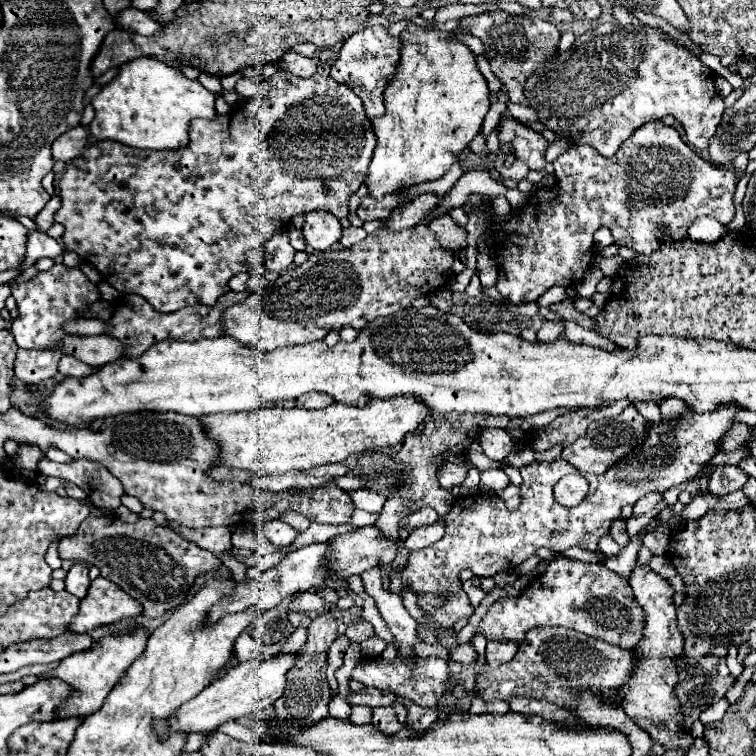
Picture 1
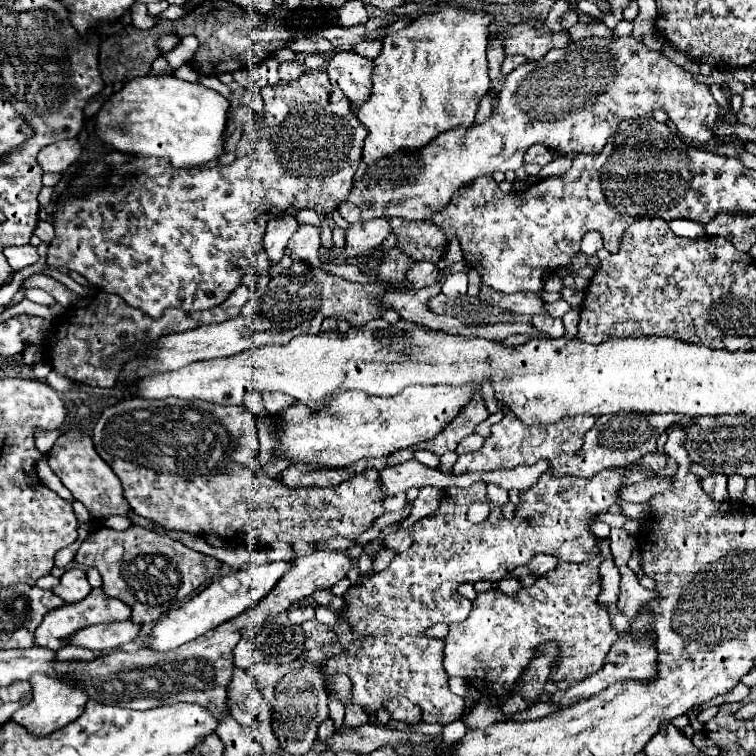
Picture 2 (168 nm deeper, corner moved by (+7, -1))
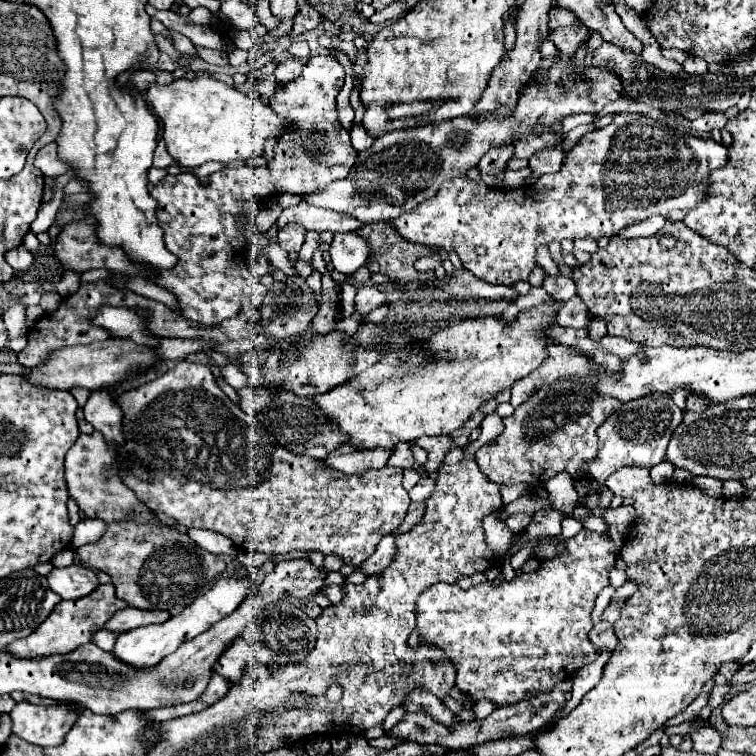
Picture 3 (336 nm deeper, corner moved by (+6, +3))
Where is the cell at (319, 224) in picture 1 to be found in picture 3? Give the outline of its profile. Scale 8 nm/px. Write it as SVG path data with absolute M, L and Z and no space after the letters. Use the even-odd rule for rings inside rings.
M286 225L278 229L278 245L282 245L282 249L286 251L298 253L304 245L304 237L306 229L302 229L302 225Z

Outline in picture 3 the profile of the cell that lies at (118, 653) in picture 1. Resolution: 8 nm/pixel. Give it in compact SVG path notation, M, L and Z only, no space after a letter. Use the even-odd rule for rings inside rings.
M20 701L10 711L12 731L28 743L40 747L56 747L72 729L78 711L80 705L74 705L70 701L62 701L48 707Z

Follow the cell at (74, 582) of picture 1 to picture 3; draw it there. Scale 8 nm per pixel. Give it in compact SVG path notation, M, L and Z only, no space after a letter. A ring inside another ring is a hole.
M70 565L64 569L54 569L48 575L50 589L62 599L80 599L98 587L96 573L84 565Z

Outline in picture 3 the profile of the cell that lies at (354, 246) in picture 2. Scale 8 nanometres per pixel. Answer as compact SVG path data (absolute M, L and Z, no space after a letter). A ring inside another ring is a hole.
M334 233L334 241L330 245L330 257L336 271L344 275L356 273L368 259L370 245L366 237L354 233Z

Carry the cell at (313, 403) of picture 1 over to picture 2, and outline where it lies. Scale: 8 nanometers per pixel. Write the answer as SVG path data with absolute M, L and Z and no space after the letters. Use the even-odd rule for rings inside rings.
M265 393L263 395L263 407L271 413L279 413L283 409L287 409L289 405L293 405L293 397L289 395L277 395L277 393Z

